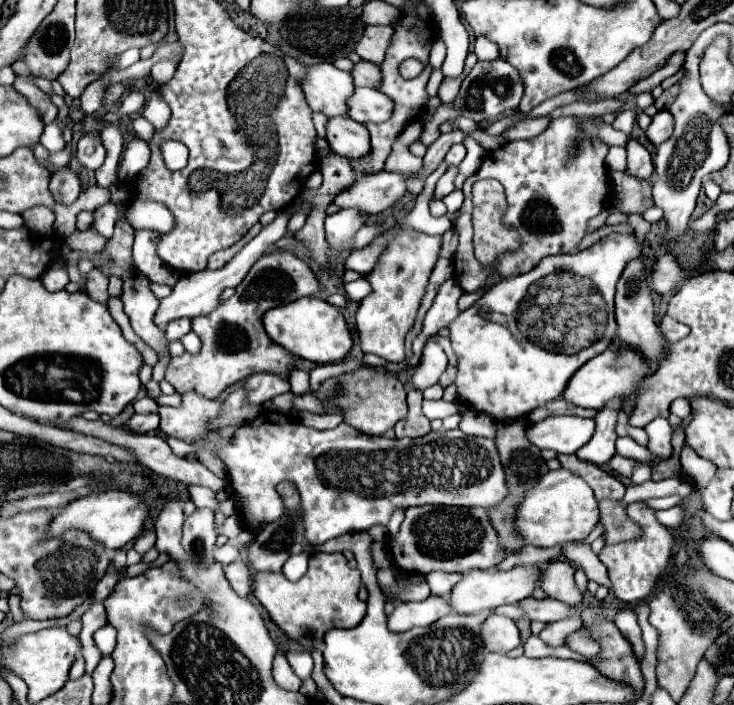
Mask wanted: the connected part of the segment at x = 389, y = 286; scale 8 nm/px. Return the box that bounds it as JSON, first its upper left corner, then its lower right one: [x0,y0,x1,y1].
[357,228,441,362]

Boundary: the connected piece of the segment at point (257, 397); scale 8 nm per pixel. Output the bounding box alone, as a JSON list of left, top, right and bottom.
[245,374,291,404]

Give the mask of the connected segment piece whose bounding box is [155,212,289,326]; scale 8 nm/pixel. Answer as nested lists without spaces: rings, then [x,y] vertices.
[[[279,212],[277,218],[275,218],[269,226],[265,226],[265,228],[259,232],[259,236],[255,236],[251,242],[247,242],[247,244],[243,246],[243,250],[241,250],[231,262],[227,262],[221,270],[201,270],[201,272],[183,276],[183,278],[175,284],[173,294],[161,300],[159,310],[157,310],[157,314],[155,314],[155,324],[157,324],[157,326],[167,326],[169,320],[175,320],[175,318],[183,318],[183,316],[195,318],[195,316],[207,316],[207,314],[211,314],[211,312],[219,306],[223,290],[225,290],[225,288],[235,288],[235,286],[245,278],[245,274],[249,272],[249,268],[265,254],[265,250],[267,250],[273,242],[277,242],[279,238],[285,236],[285,232],[287,232],[287,220],[289,220],[289,214],[287,214],[287,212]]]

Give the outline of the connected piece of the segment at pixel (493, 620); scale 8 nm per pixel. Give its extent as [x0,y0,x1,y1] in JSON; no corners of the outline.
[479,614,521,654]

